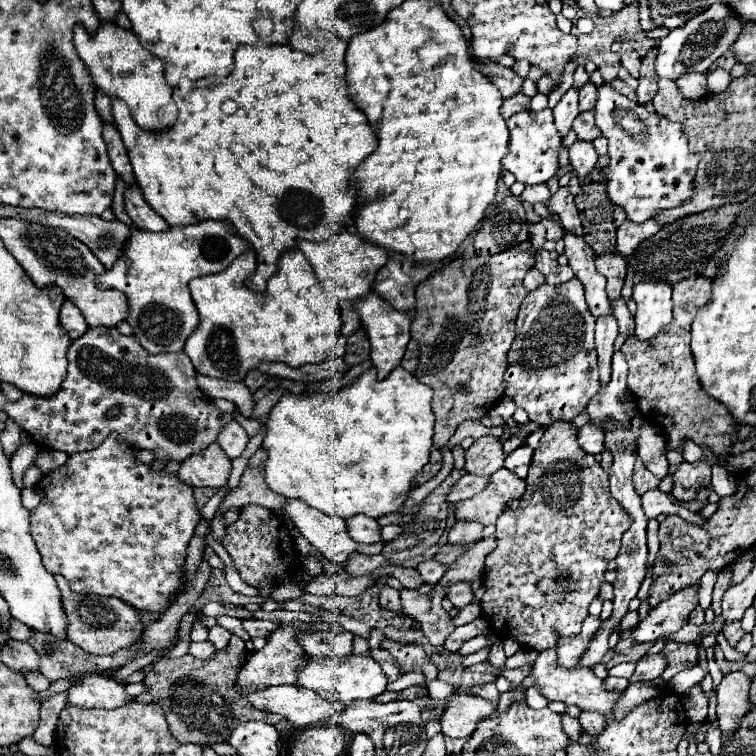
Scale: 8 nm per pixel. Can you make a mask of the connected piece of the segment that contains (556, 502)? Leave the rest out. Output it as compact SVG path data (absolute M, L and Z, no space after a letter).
M557 422L547 426L539 448L533 452L527 488L521 498L511 500L503 514L497 518L497 548L487 556L485 566L485 594L481 608L491 624L489 628L497 636L511 636L525 648L537 652L555 648L561 636L573 636L581 630L581 622L589 616L587 606L597 596L607 570L607 560L613 560L621 548L621 536L629 528L629 516L613 500L609 492L609 480L601 464L581 452L575 442L577 430L569 422Z

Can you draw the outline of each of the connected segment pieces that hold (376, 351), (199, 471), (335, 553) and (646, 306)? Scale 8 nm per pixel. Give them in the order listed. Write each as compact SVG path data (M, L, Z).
M369 292L367 296L359 298L353 304L355 312L359 314L359 320L367 332L367 338L371 342L371 362L377 368L377 376L383 380L395 366L399 366L403 352L407 348L409 342L409 326L411 326L411 318L407 316L407 312L397 312L397 308L393 308L389 302L385 302L381 296L377 296L375 292Z
M213 442L199 454L183 460L177 478L189 486L221 488L227 484L229 474L231 474L231 460L225 456L221 446Z
M299 498L285 500L285 514L301 530L301 534L323 552L333 564L345 564L357 548L357 542L345 532L345 520L339 516L325 516Z
M641 282L633 288L633 300L637 302L635 312L635 336L649 340L657 336L671 322L671 286L663 282Z

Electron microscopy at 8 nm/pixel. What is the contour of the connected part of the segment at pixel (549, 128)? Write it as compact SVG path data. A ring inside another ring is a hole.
M545 108L541 112L525 110L513 114L507 120L507 128L511 138L509 138L509 156L505 156L505 170L509 170L517 178L517 182L523 184L543 184L549 178L553 178L553 174L559 168L557 156L561 150L561 136L553 124L551 108Z

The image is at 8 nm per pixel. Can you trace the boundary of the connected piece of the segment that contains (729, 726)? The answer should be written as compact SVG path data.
M731 672L723 676L719 684L719 726L723 730L723 740L737 730L741 714L749 710L749 686L751 680L743 672Z

